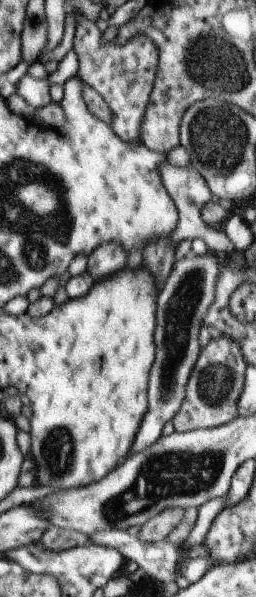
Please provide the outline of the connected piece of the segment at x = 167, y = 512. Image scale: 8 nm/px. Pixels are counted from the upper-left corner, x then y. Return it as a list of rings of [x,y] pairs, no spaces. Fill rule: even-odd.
[[[179,507],[163,509],[144,522],[136,536],[139,537],[139,540],[148,543],[163,541],[169,532],[179,524],[183,513],[184,510]]]

